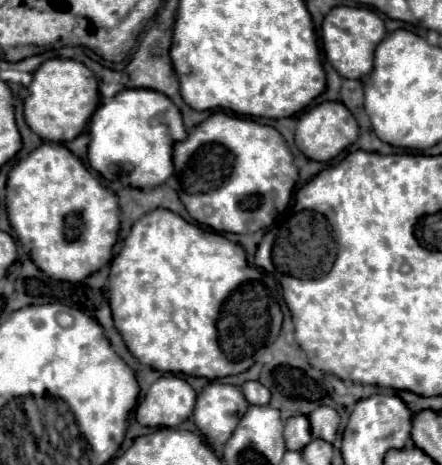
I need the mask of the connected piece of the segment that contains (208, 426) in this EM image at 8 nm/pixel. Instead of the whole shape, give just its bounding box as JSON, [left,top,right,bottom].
[193,382,249,444]

